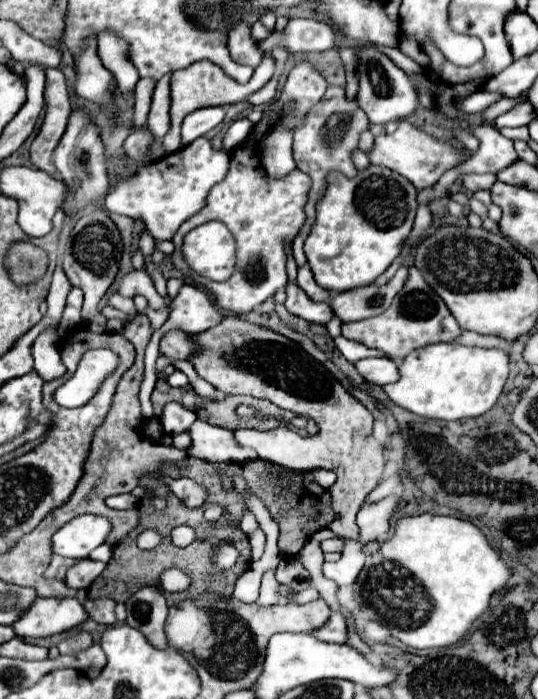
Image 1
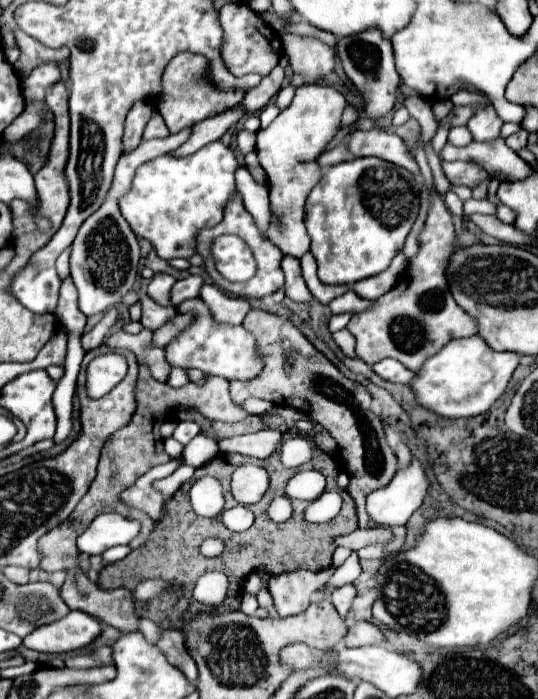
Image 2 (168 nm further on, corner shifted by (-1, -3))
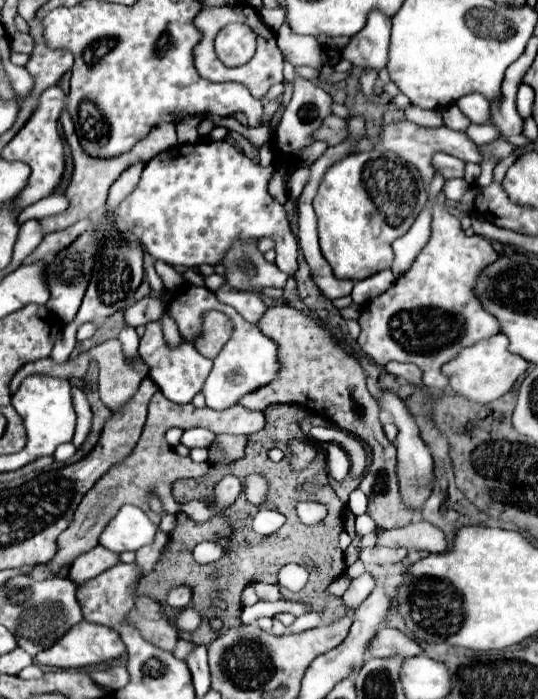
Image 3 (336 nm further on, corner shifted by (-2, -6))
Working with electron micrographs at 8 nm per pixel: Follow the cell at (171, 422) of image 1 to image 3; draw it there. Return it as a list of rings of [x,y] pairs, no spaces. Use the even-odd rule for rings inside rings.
[[[191,428],[191,430],[183,432],[181,442],[189,448],[209,448],[213,444],[213,438],[215,438],[215,434],[207,428]]]

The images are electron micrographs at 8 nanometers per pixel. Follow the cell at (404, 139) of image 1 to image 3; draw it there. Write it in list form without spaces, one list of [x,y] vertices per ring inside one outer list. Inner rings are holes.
[[[337,116],[325,118],[325,122],[313,132],[313,140],[323,140],[329,146],[335,146],[347,138],[347,122]]]

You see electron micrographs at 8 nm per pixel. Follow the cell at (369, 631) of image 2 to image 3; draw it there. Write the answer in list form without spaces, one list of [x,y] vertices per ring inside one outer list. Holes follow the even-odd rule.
[[[383,628],[379,630],[379,634],[375,636],[375,640],[371,642],[371,654],[377,658],[387,658],[387,656],[419,656],[423,654],[421,646],[417,644],[417,640],[409,638],[407,634],[395,630],[395,628]]]

